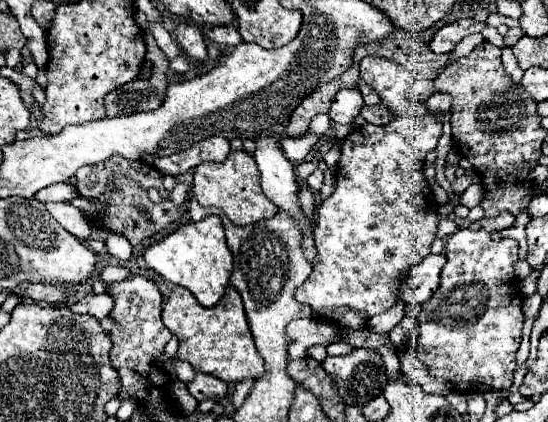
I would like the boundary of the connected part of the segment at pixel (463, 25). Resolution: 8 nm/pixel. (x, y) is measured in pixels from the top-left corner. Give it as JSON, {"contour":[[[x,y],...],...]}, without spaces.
{"contour":[[[472,17],[470,19],[458,19],[454,23],[444,25],[434,35],[434,39],[430,41],[430,49],[434,53],[450,53],[458,45],[458,41],[462,41],[464,37],[468,37],[472,33],[480,33],[482,29],[484,29],[484,23],[474,21]]]}

